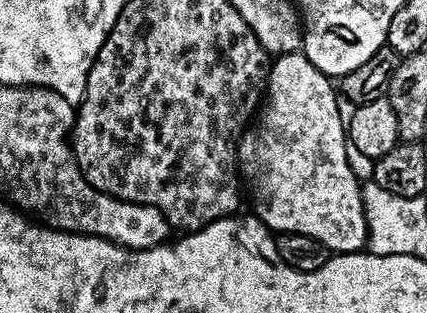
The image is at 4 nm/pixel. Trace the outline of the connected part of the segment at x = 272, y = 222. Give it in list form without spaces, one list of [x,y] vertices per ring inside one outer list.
[[[304,52],[280,54],[270,64],[269,75],[267,78],[267,100],[264,102],[265,114],[261,118],[258,116],[246,128],[241,135],[241,140],[237,142],[237,168],[240,176],[249,180],[249,193],[253,196],[252,212],[260,221],[268,227],[274,234],[278,233],[298,233],[299,235],[307,235],[311,239],[315,239],[319,243],[323,243],[325,248],[334,254],[339,253],[360,253],[366,248],[369,232],[367,231],[367,223],[365,222],[365,208],[363,207],[363,199],[361,198],[362,182],[357,181],[355,175],[351,173],[351,167],[348,166],[348,153],[351,150],[347,144],[347,127],[339,119],[339,107],[337,106],[338,90],[335,88],[334,82],[326,77],[323,71],[319,71],[305,57]]]

